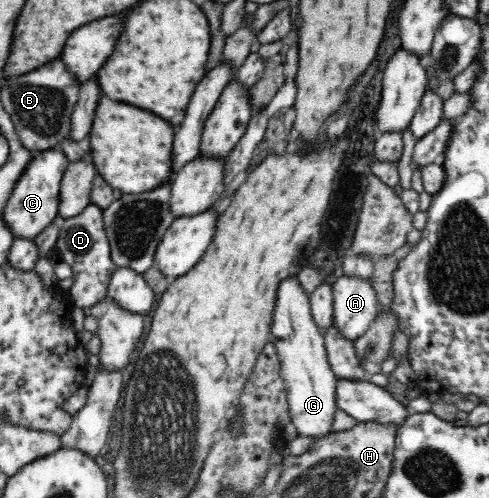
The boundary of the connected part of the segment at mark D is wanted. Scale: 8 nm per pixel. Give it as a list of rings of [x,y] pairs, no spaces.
[[[90,204],[80,215],[66,218],[59,229],[59,235],[54,247],[54,256],[70,265],[72,269],[72,285],[68,289],[73,303],[80,308],[93,308],[107,297],[112,274],[117,268],[111,260],[109,239],[105,232],[102,208]]]

